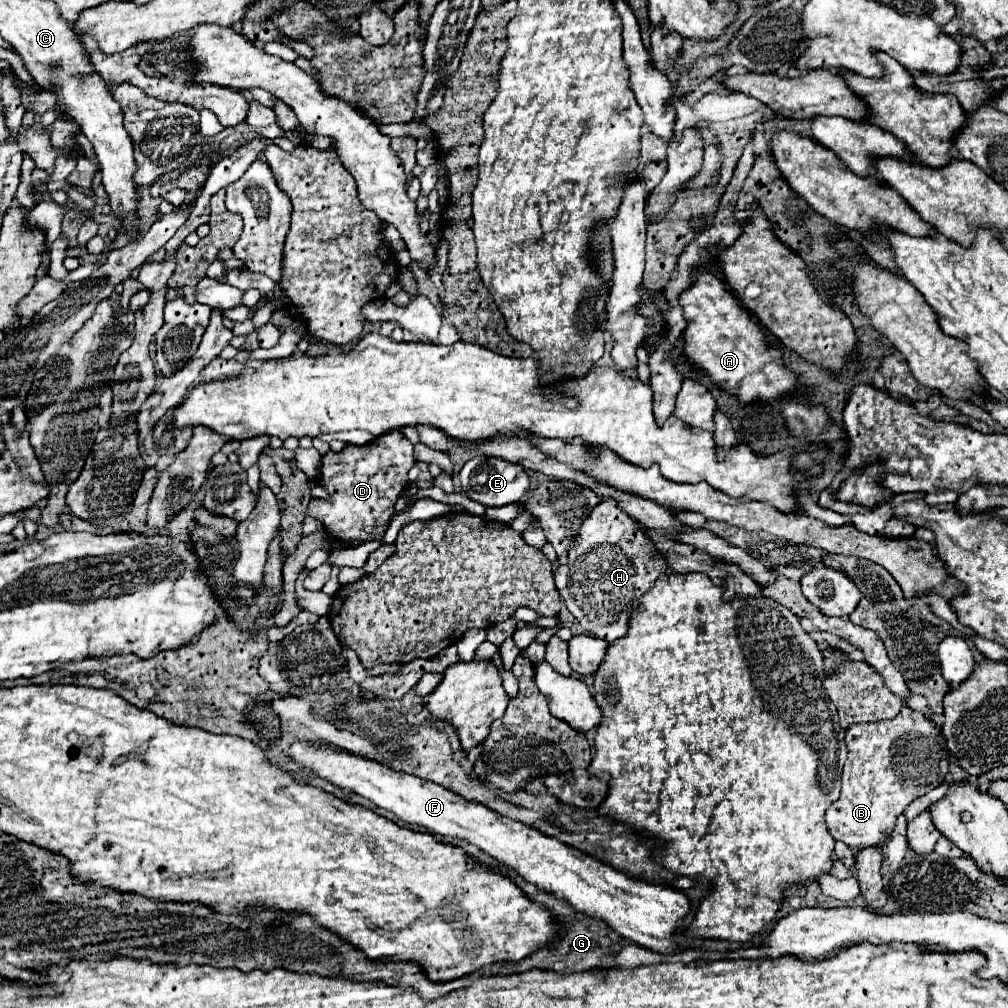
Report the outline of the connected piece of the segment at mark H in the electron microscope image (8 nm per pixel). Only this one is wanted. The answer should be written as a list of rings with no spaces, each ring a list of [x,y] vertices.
[[[612,497],[596,505],[586,517],[574,545],[568,549],[568,565],[554,571],[560,597],[586,633],[608,643],[626,635],[630,613],[638,609],[640,595],[652,587],[659,574],[670,571],[666,559],[654,553],[650,541],[646,529],[622,511]]]

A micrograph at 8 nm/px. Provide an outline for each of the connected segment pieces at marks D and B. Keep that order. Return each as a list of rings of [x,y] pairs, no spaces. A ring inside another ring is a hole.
[[[382,433],[370,445],[346,445],[340,453],[328,451],[318,467],[318,485],[324,487],[330,499],[310,499],[306,515],[322,521],[332,539],[360,545],[368,539],[382,541],[388,521],[396,513],[394,505],[408,485],[408,471],[416,463],[414,445],[398,433]]]
[[[908,705],[890,721],[850,725],[846,745],[848,761],[842,771],[840,799],[834,809],[826,811],[826,823],[834,839],[844,841],[852,851],[860,851],[884,843],[908,803],[944,781],[948,751],[940,729]]]

